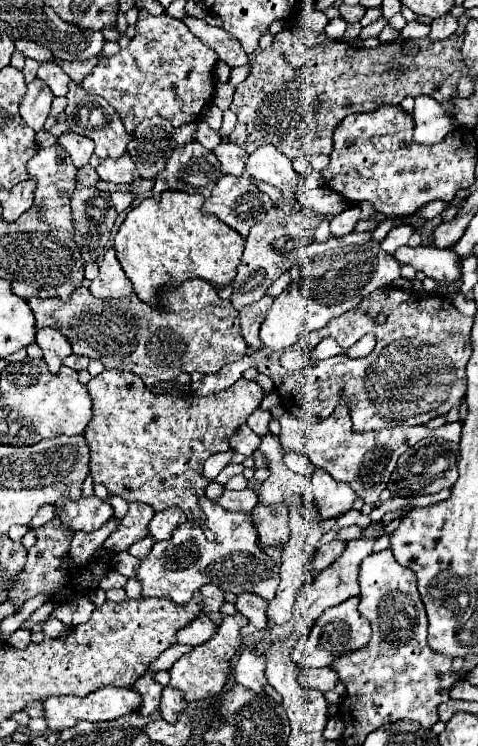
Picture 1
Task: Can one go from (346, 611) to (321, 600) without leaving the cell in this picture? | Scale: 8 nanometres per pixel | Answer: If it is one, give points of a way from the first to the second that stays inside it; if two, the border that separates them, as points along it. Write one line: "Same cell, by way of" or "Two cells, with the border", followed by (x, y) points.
Two cells, with the border (300, 639), (306, 638), (311, 633), (315, 622), (323, 615), (325, 610), (339, 605), (349, 598), (359, 597)

